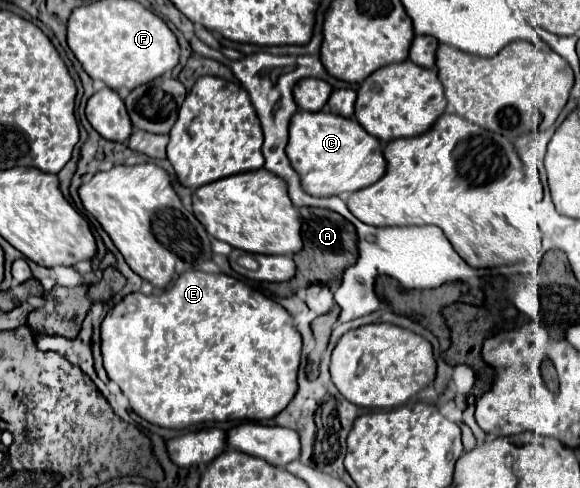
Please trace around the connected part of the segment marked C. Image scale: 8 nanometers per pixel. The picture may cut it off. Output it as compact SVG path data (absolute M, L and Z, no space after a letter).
M298 110L290 122L290 138L286 146L288 160L300 176L306 194L336 196L356 192L380 180L386 170L382 144L370 136L356 120L336 116L332 112Z

